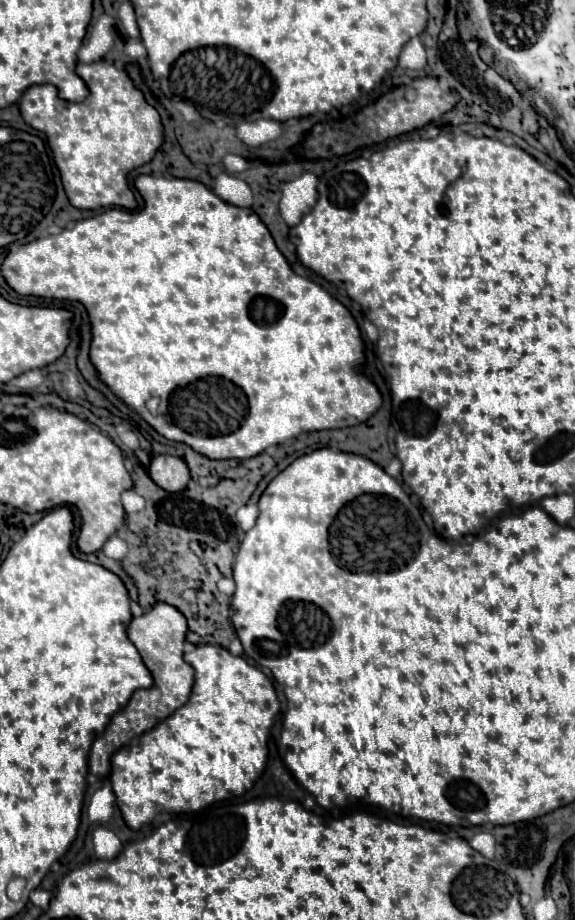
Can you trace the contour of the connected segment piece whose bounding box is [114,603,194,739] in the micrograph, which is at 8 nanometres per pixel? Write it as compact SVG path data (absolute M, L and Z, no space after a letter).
M156 603L144 617L134 617L128 627L128 637L142 655L144 665L150 669L154 677L152 689L138 689L128 705L114 715L114 725L122 729L128 739L142 735L144 731L158 725L162 719L172 715L178 707L182 707L194 685L194 669L182 659L184 653L184 637L186 637L186 619L184 615L166 603Z

